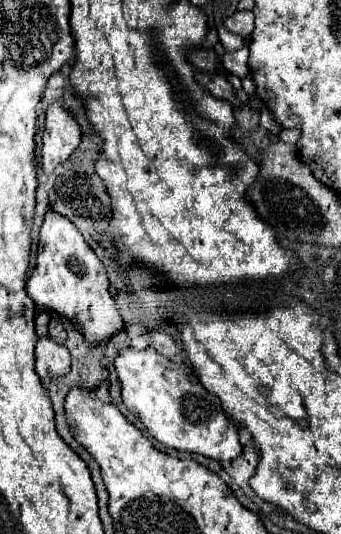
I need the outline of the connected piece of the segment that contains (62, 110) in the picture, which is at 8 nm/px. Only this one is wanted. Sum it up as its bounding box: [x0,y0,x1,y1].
[41,102,81,174]

